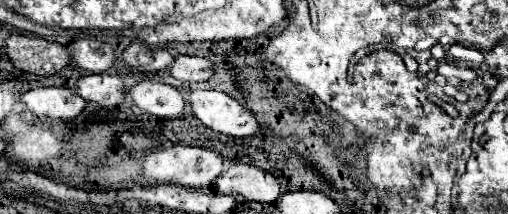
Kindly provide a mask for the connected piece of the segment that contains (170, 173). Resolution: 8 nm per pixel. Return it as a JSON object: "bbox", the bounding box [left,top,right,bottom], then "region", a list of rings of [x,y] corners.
{"bbox":[142,145,222,189],"region":[[[176,145],[172,149],[156,149],[156,153],[148,153],[144,163],[142,163],[142,173],[144,179],[158,181],[162,185],[178,185],[178,187],[192,187],[200,189],[204,185],[212,185],[212,181],[222,173],[222,155],[210,149],[200,149],[200,147],[184,147]]]}

